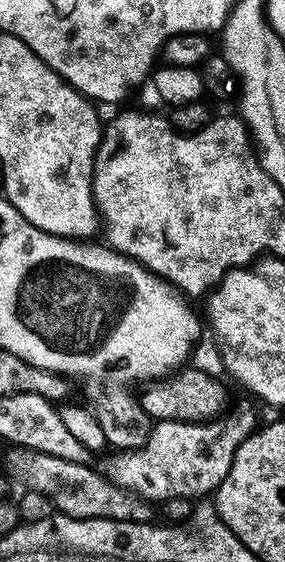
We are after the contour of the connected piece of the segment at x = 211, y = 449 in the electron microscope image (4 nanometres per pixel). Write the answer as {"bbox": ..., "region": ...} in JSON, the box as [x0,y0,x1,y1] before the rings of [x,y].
{"bbox":[108,404,260,502],"region":[[[250,404],[223,411],[205,422],[183,422],[181,420],[160,420],[149,429],[146,445],[140,450],[122,450],[110,460],[108,475],[116,486],[127,488],[151,502],[165,502],[170,499],[209,497],[224,482],[228,470],[232,470],[232,458],[236,450],[259,427],[260,419]]]}

